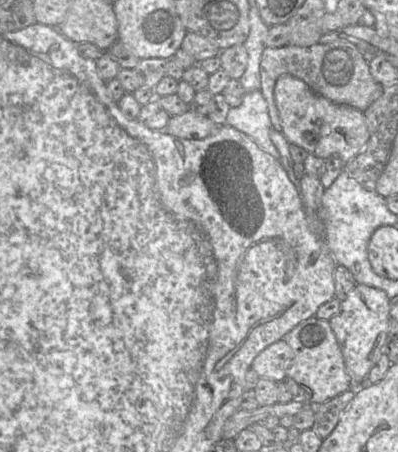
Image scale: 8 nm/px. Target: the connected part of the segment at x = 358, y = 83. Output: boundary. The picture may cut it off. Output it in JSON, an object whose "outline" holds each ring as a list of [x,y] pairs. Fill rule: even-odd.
{"outline":[[[346,39],[316,43],[309,47],[287,44],[282,47],[265,47],[260,62],[260,80],[263,97],[267,102],[268,113],[273,129],[282,132],[280,114],[275,103],[274,88],[279,76],[292,75],[305,82],[316,94],[327,100],[346,105],[364,112],[382,94],[369,70],[368,62],[363,58],[358,47]]]}

